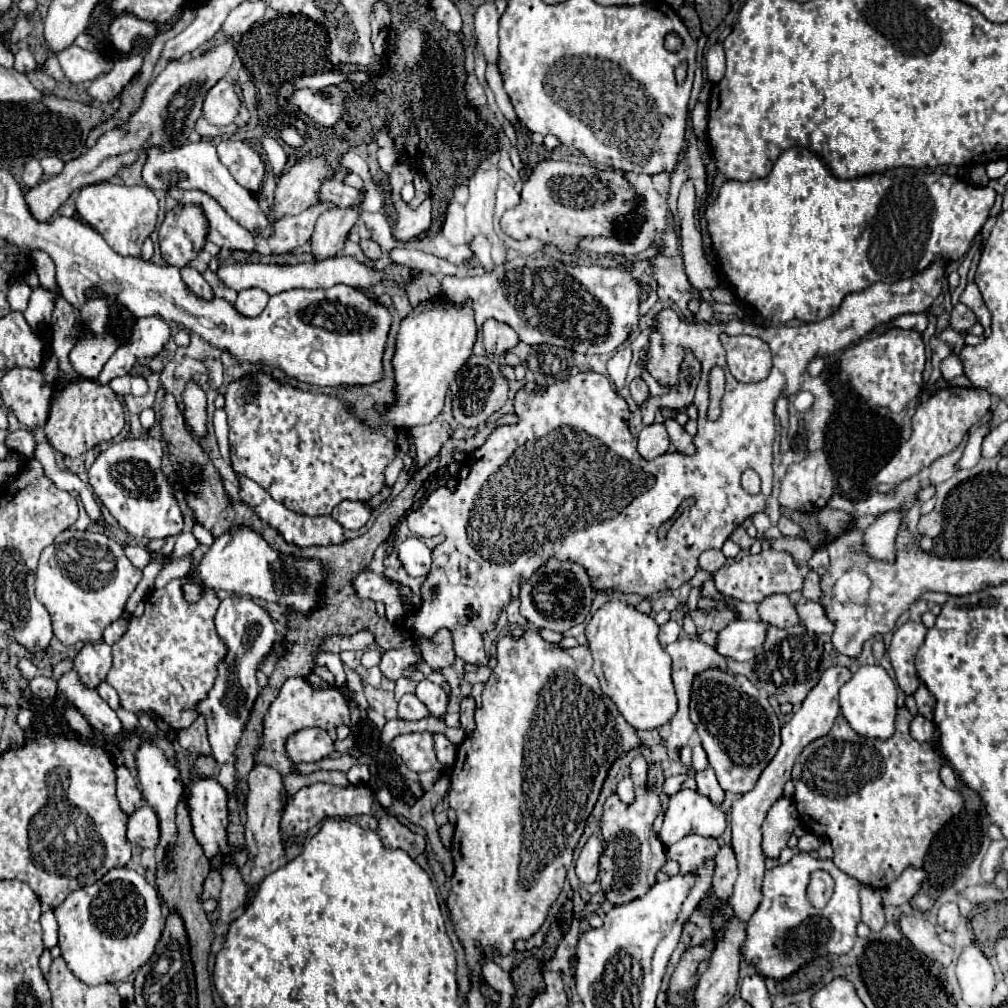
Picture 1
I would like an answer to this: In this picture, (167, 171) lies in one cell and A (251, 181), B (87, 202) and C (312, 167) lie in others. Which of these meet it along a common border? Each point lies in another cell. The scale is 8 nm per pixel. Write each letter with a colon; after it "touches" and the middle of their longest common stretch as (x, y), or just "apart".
A: touches (230, 173)
B: touches (147, 186)
C: touches (268, 219)

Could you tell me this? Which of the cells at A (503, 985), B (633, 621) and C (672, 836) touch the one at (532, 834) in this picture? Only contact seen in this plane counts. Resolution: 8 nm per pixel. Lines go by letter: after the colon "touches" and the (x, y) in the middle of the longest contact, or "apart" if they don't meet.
A: touches (485, 979)
B: touches (605, 694)
C: apart

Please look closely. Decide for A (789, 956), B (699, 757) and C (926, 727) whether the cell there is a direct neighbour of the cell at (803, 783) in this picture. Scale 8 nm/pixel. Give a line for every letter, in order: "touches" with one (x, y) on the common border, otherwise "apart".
A: touches (846, 872)
B: apart
C: touches (912, 735)

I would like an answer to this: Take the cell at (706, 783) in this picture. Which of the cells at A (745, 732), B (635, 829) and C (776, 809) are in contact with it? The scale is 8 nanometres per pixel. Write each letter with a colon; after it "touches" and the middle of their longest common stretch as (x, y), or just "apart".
A: touches (717, 778)
B: apart
C: apart

